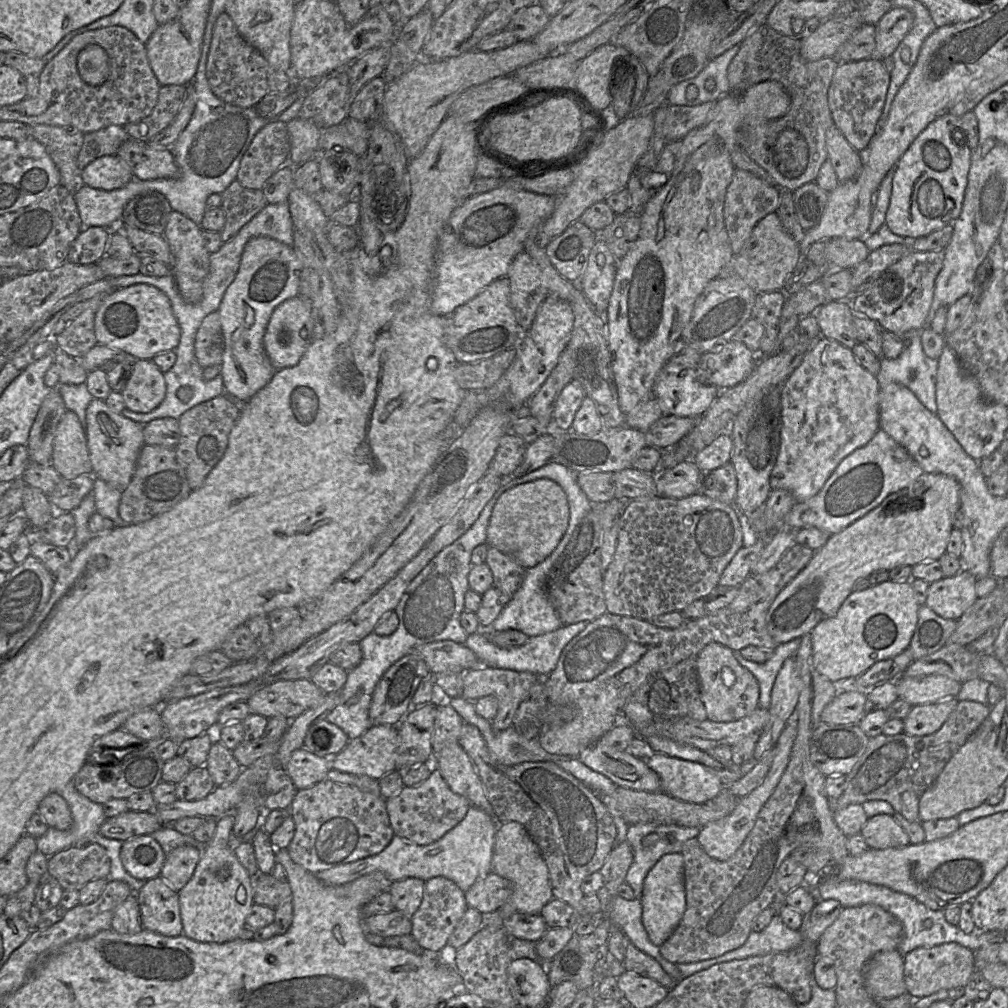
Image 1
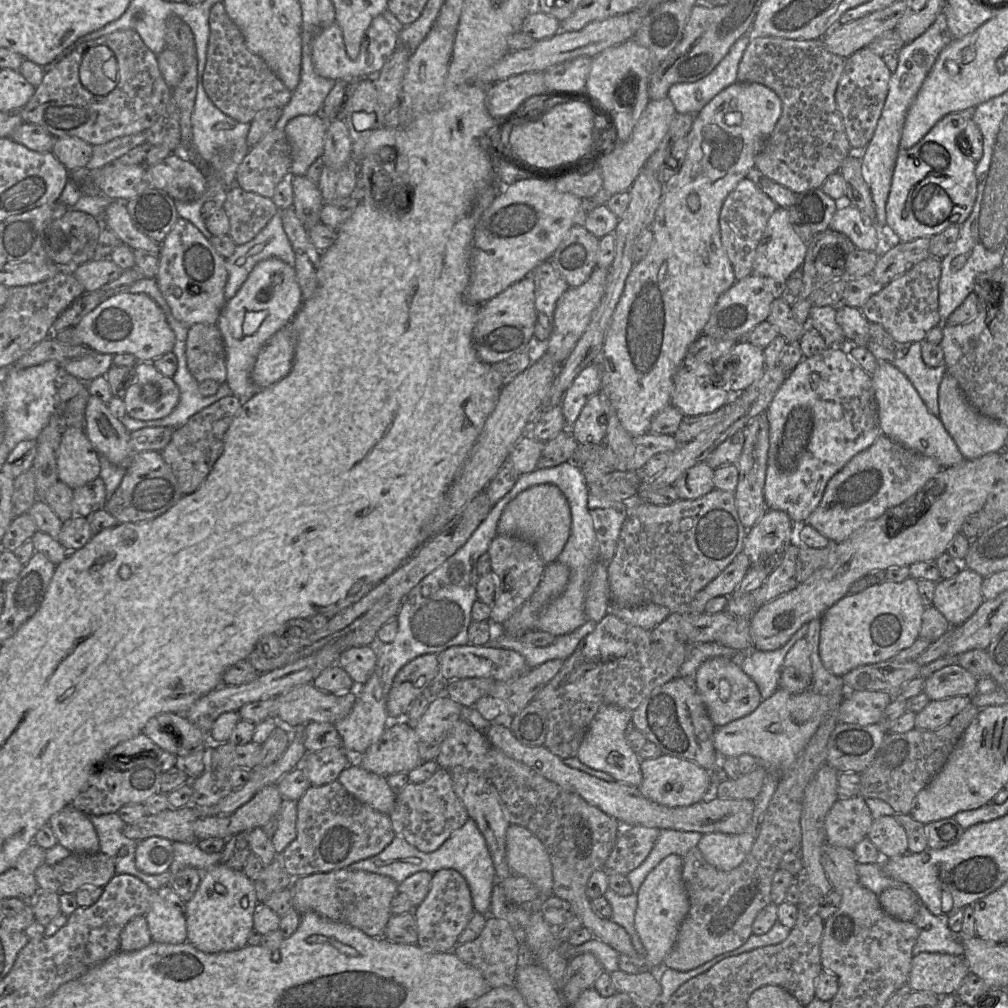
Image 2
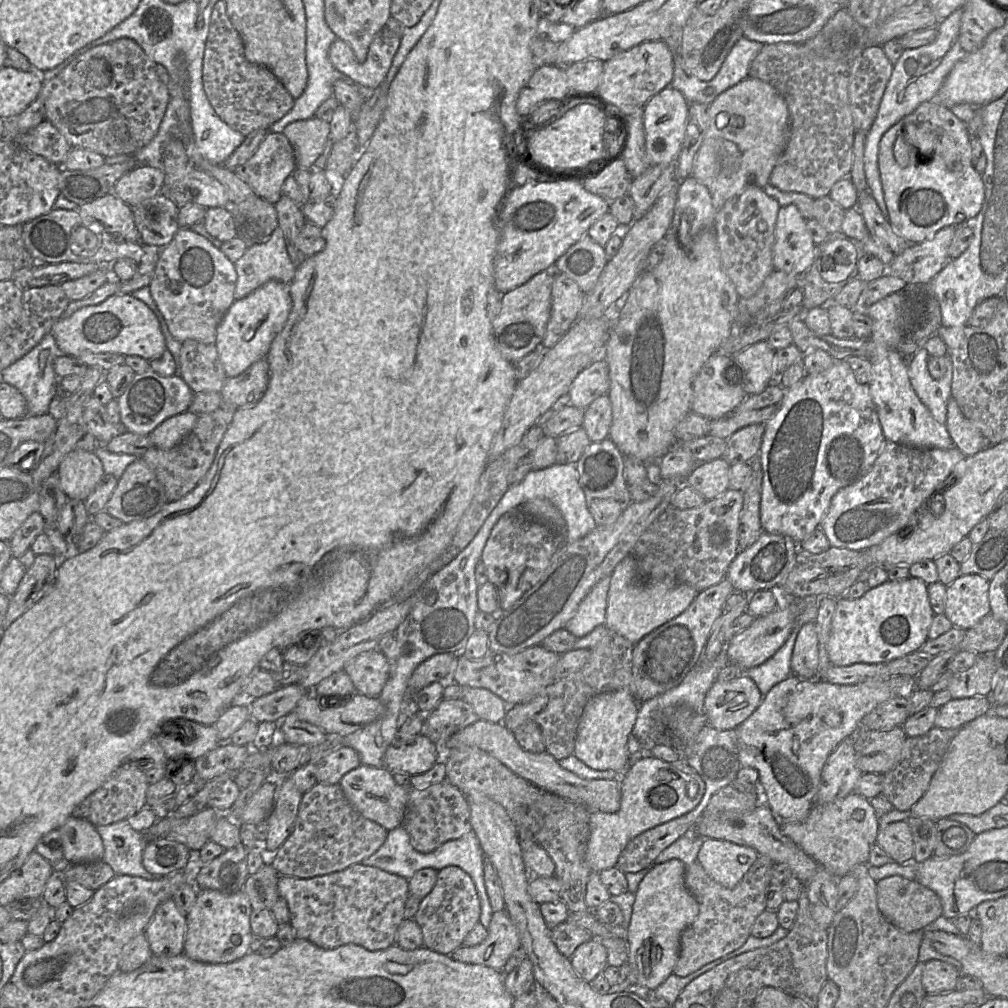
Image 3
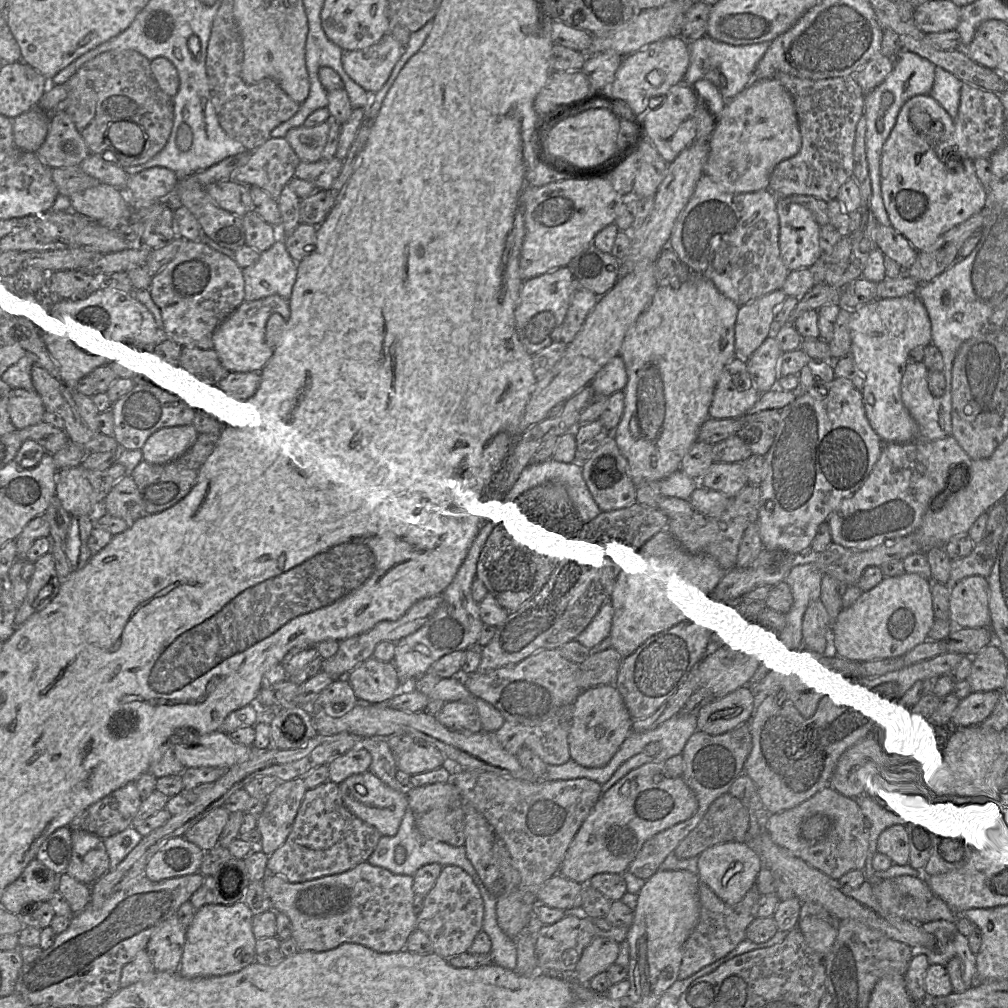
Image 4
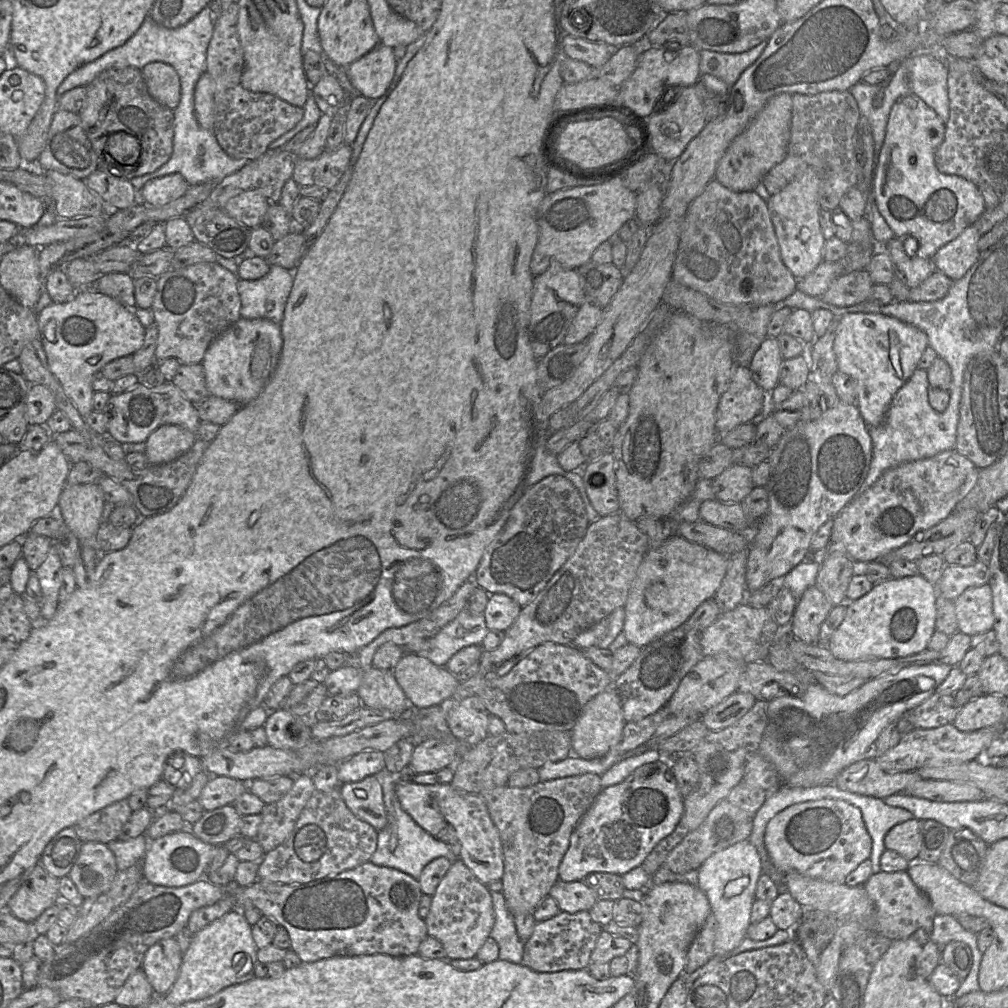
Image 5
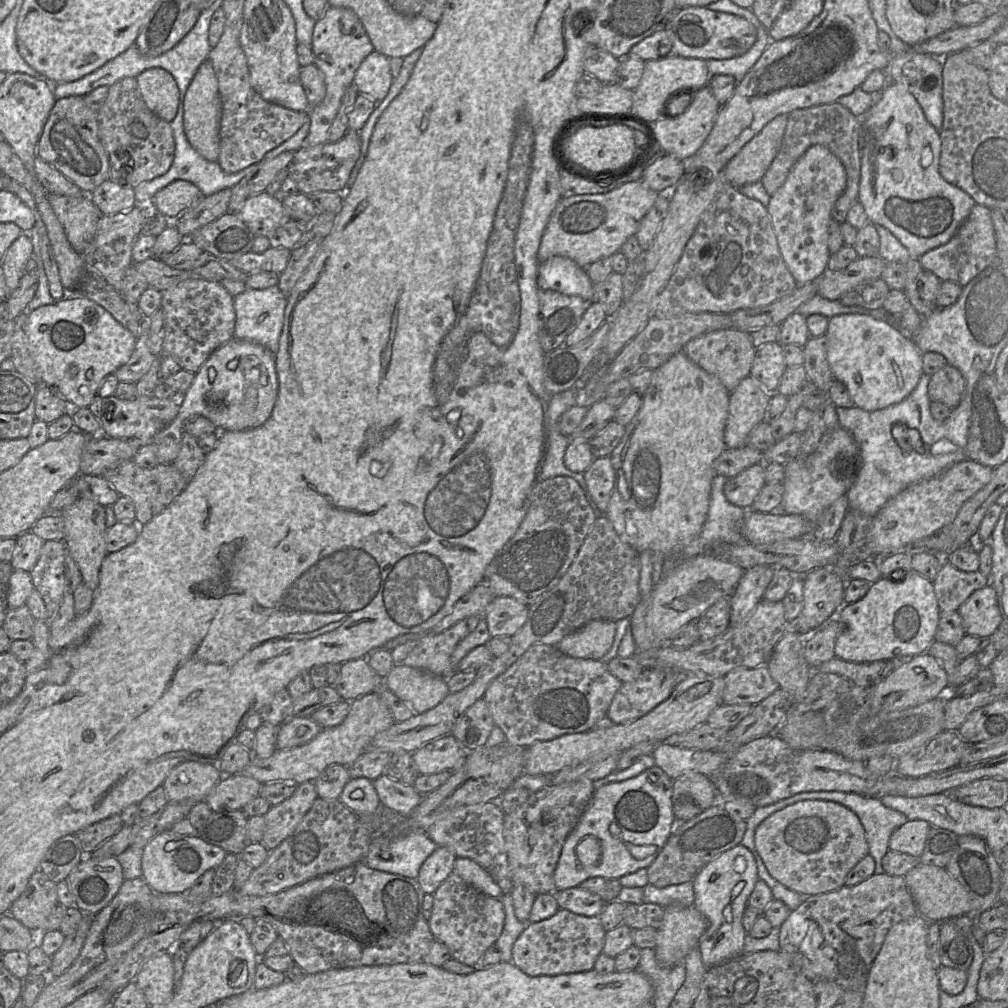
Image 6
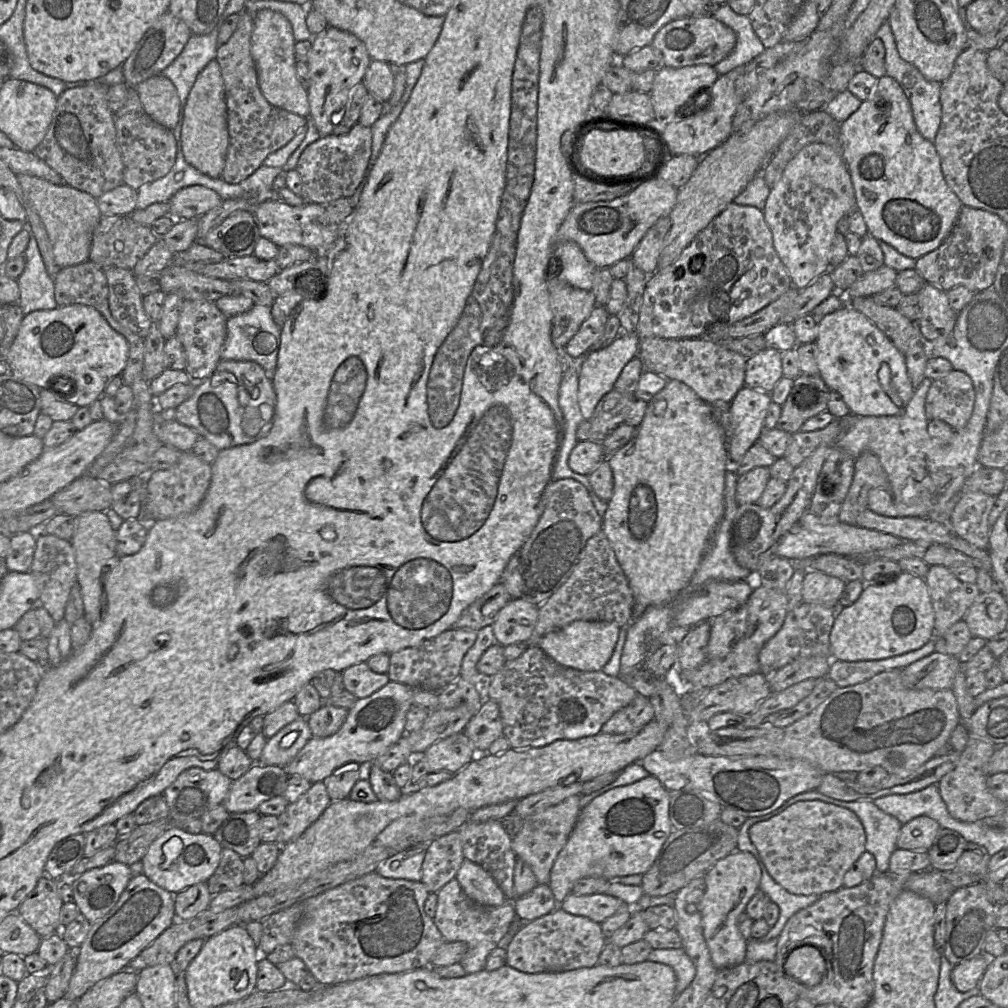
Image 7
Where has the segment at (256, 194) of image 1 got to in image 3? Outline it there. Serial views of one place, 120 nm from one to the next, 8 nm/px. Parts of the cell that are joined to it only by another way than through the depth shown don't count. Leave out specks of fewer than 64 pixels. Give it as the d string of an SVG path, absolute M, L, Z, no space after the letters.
M252 196L226 208L234 216L237 237L244 240L247 246L266 241L278 227L275 205L259 196Z

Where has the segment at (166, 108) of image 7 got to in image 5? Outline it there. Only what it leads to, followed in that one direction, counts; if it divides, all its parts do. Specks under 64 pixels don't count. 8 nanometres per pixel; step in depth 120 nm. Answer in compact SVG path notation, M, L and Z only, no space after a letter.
M150 62L141 73L149 94L161 105L174 110L181 98L177 72L164 62Z

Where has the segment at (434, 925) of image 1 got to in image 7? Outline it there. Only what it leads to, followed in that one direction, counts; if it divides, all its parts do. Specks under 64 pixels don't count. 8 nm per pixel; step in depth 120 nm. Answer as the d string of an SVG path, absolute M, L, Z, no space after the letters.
M456 878L449 881L436 894L438 901L433 921L446 942L462 941L467 944L468 950L462 960L459 961L465 969L466 974L476 973L485 969L488 955L497 946L503 944L503 938L515 920L516 912L512 902L508 901L502 906L485 906L476 903L465 894Z

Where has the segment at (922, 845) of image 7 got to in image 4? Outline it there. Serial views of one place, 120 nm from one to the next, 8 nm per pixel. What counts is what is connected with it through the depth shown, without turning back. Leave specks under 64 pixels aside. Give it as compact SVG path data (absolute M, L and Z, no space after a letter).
M901 821L885 829L878 839L878 852L886 854L894 864L909 863L912 843L912 821Z

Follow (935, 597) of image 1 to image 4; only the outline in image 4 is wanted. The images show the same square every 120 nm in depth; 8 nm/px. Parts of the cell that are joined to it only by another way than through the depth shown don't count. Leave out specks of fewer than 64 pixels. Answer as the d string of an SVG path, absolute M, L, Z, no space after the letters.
M969 576L950 586L949 621L953 629L990 628L986 578Z

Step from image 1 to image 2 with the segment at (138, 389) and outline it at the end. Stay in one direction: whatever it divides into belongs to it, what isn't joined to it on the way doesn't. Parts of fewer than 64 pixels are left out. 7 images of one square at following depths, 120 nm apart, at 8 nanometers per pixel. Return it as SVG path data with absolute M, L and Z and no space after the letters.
M138 362L135 379L123 398L126 415L140 421L159 420L176 408L180 391L172 378L159 372L152 362Z

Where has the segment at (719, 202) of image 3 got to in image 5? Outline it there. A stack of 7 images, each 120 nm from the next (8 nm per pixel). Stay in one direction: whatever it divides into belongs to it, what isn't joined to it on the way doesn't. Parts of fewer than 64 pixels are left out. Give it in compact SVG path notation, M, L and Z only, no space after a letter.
M792 94L772 97L747 128L729 145L720 159L714 179L735 192L752 191L766 174L787 156L792 120Z

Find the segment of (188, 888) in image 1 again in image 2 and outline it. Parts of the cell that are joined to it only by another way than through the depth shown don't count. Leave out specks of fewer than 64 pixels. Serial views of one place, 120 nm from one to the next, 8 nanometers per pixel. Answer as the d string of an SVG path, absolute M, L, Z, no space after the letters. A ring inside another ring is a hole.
M276 784L263 787L229 816L229 836L262 828L270 819L277 817L282 800ZM215 863L202 873L199 886L193 897L186 902L187 941L205 953L234 951L248 945L247 940L253 930L253 913L258 904L255 886L243 871L231 869Z

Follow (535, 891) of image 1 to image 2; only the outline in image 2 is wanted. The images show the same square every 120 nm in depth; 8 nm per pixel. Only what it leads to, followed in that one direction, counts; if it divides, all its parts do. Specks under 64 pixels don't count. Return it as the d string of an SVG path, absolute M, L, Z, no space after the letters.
M510 824L506 831L506 856L512 875L528 878L538 889L540 899L553 894L550 858L533 833L520 825Z

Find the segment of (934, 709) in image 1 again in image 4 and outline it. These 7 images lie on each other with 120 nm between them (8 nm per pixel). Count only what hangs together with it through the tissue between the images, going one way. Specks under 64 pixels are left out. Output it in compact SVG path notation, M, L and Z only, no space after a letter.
M998 691L971 692L959 701L951 716L950 728L980 725L991 714L997 701Z

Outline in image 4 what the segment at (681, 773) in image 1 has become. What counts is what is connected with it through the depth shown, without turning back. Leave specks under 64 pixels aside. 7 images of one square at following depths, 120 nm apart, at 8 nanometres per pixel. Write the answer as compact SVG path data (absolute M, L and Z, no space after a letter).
M653 761L635 768L602 793L567 849L559 873L583 885L599 873L623 874L648 839L689 819L697 808L697 798L682 776L672 775L664 762Z

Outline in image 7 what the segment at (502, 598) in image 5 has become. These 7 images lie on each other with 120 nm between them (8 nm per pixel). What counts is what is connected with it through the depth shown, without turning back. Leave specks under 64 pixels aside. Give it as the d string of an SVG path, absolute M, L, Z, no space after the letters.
M511 599L492 624L496 643L507 646L527 642L538 620L539 606L523 599Z

